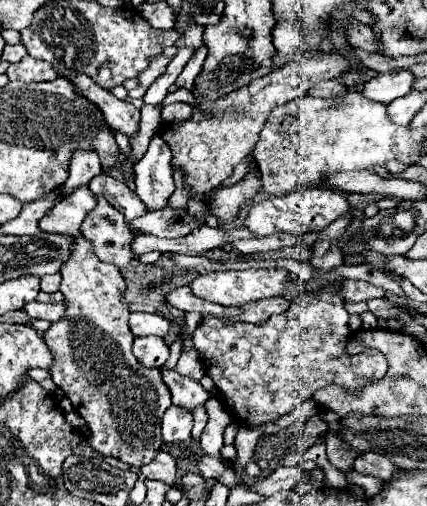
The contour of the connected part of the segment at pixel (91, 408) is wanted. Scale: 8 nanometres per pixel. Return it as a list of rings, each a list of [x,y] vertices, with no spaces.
[[[78,236],[74,240],[72,256],[62,266],[60,274],[62,274],[60,292],[68,302],[68,310],[60,322],[52,324],[44,332],[44,340],[54,354],[54,364],[50,368],[52,380],[58,388],[64,390],[66,398],[70,398],[70,402],[74,404],[74,410],[86,420],[86,426],[92,432],[90,446],[102,456],[112,456],[120,462],[126,462],[128,466],[140,468],[152,462],[152,458],[160,452],[160,446],[164,444],[160,422],[164,412],[172,406],[172,400],[160,370],[142,366],[132,354],[134,334],[130,332],[130,326],[128,326],[130,310],[124,298],[124,292],[126,292],[124,278],[114,264],[106,264],[96,258],[90,242],[84,236]]]

